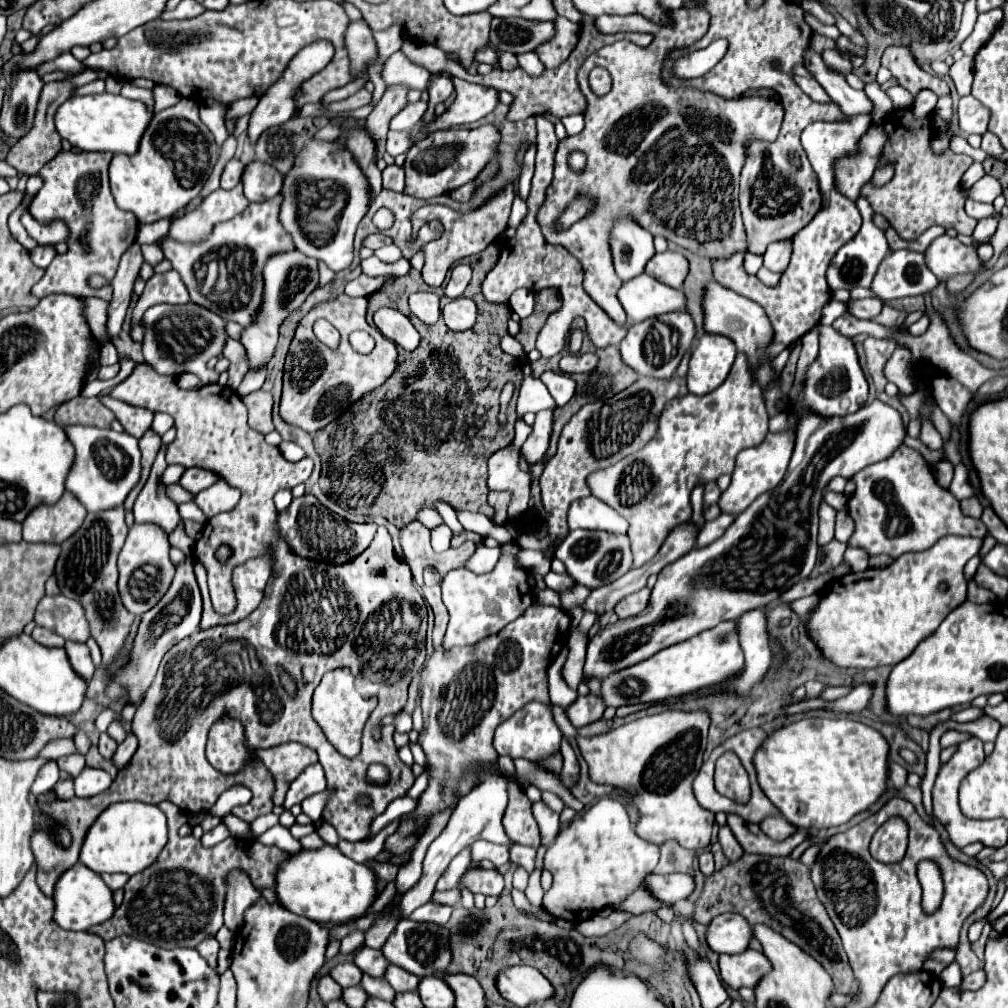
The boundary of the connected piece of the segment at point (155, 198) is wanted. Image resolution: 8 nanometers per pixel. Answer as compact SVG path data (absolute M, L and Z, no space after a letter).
M181 98L175 106L153 116L135 156L113 156L109 166L113 198L119 208L133 212L141 224L169 218L199 196L217 158L219 148L211 130L199 118L197 102Z

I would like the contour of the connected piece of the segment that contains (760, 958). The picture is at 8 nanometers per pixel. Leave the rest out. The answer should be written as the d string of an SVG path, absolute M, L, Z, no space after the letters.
M749 948L741 954L721 954L719 970L721 978L733 990L739 990L743 986L755 988L759 980L771 972L771 962L763 952Z

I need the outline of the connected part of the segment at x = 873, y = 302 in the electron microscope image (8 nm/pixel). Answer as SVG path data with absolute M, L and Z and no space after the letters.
M863 298L863 300L849 300L849 314L855 314L863 320L873 320L881 312L883 302L877 298Z

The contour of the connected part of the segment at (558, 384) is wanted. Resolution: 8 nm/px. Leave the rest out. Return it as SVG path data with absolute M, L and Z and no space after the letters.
M545 372L545 374L541 376L541 380L543 380L545 386L549 388L549 392L551 392L551 396L555 398L557 406L565 406L565 404L573 398L575 388L577 388L575 380L573 380L571 376L567 376L567 374Z

